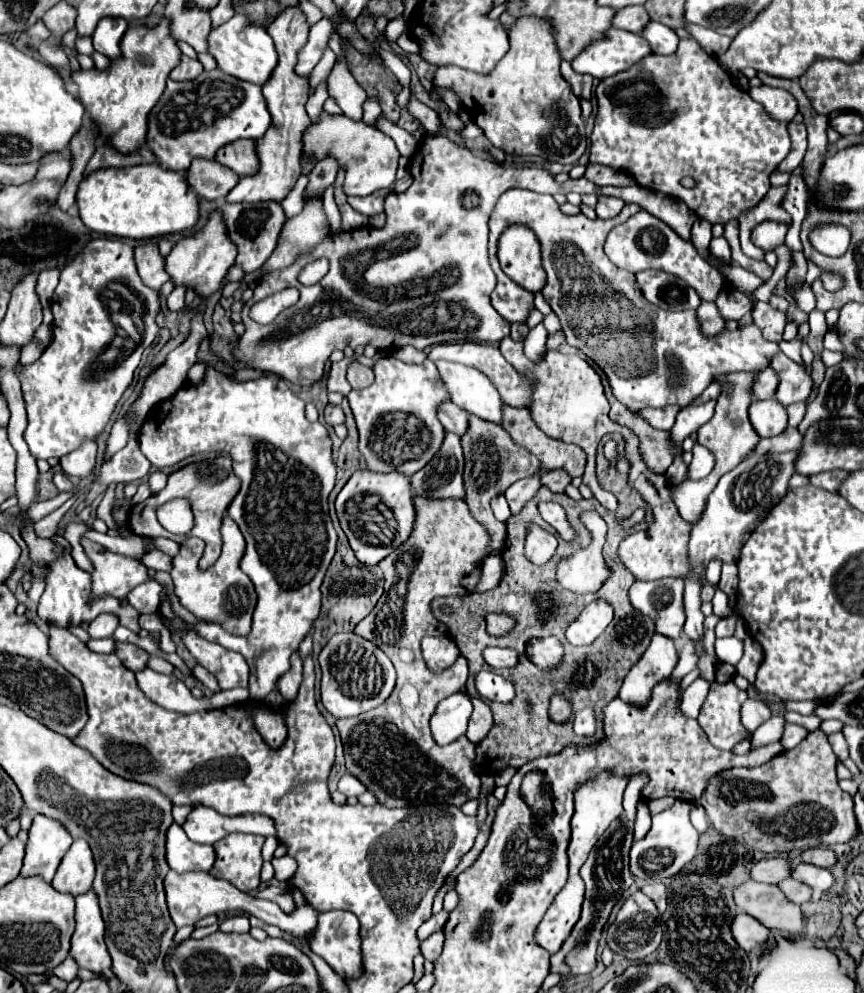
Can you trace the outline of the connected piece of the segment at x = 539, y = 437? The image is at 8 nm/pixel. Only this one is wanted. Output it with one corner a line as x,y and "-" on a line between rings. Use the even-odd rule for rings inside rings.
504,403
502,407
502,429
508,431
512,441
540,461
542,471
564,469
572,477
580,477
584,473
584,451
578,445
568,445
562,441
550,439
542,433
534,421
530,419
530,411
522,407
510,407

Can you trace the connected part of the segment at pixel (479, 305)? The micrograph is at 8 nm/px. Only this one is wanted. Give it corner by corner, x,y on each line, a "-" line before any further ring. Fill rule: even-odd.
434,135
434,137
426,137
422,141
418,151
410,157
410,175
414,181
404,193
400,193
400,195
394,193
394,195
386,197
388,223
382,229
366,225
366,227
350,231
350,233
332,233
330,231
310,253
298,255
298,259
290,267
262,273
262,277
256,281
254,297
250,301
246,301
242,307
242,323
246,329
238,337
238,347
232,351
232,363
236,363
238,367
250,367
250,369
256,369
262,373
272,373
272,375
284,377
286,381
290,381
294,385
312,385
322,379
324,363
334,349
342,351
346,347
356,349
358,345
364,345
364,347
372,345
378,351
388,351
388,349
404,347
404,345
412,345
416,349
426,349
436,343
454,343
454,341
478,341
478,343
488,343
488,345
500,343
504,337
510,335
510,325
490,305
490,293
494,291
496,277
494,277
494,271
490,269
490,263
488,263
488,217
490,217
496,201
500,199
500,195
508,189
514,189
514,187
538,191
538,193
550,193
550,195
576,191
580,195
592,193
598,197
600,195
618,197
626,203
636,203
640,209
662,219
686,241
692,241
692,223
696,221
696,215
686,207
686,203
682,203
680,199
662,195
658,191
656,193
646,191
644,187
638,187
638,185
598,187
584,177
582,179
568,179
566,183
556,183
552,173
548,173
546,169
502,167
496,161
488,161
488,159
480,159
480,157
472,155
466,147
458,145
456,141
452,141
446,135
-
318,257
326,257
330,261
330,271
326,273
326,277
322,277
322,281
318,281
312,287
298,283
296,277
298,277
300,269
306,263
316,261
-
288,287
296,287
300,291
300,299
296,305
284,309
276,317
274,323
260,325
248,317
248,311
256,301
266,299
278,291
288,289
-
434,303
458,303
458,307
462,307
464,313
474,315
474,321
468,321
466,325
464,323
446,323
446,327
442,325
442,329
438,333
436,331
426,333
424,325
420,327
418,323
412,325
408,321
398,323
398,317
394,319
394,315
406,315
412,311
420,311
420,309
430,307

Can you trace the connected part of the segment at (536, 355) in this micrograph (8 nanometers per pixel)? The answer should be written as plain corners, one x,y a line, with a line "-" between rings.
538,323
534,329
530,329
530,333
524,339
524,357
530,359
532,363
540,363
542,357
546,355
546,329
542,323

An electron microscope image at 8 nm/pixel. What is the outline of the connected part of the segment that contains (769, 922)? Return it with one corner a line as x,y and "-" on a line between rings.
746,881
732,891
734,903
740,911
758,919
764,927
784,929
792,935
802,933
802,913
800,907
790,903
776,885

